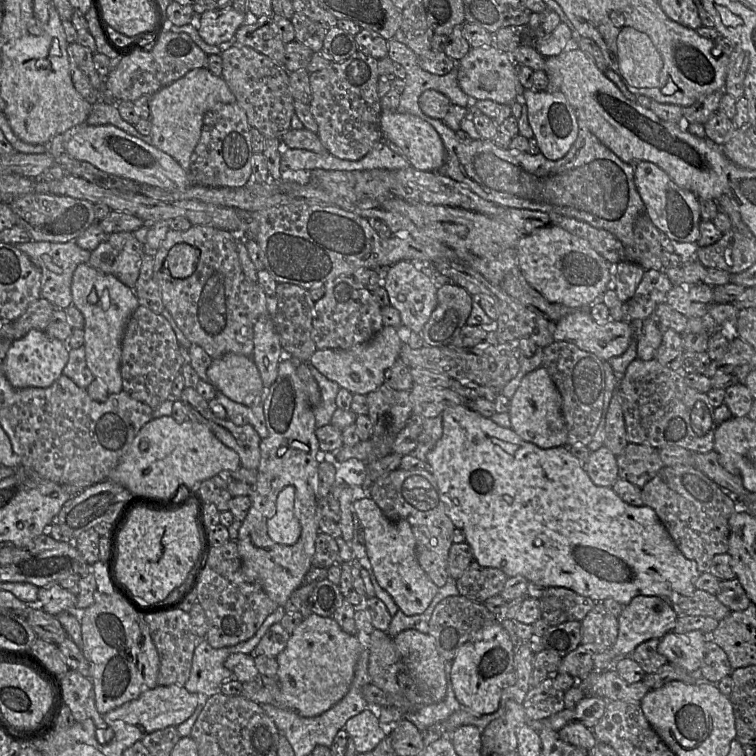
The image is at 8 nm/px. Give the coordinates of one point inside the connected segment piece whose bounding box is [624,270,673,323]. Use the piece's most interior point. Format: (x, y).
(652, 290)

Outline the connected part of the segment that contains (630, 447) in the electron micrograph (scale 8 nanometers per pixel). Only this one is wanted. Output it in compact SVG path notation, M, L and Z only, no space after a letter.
M628 443L617 463L619 478L640 488L664 467L658 449L646 444Z

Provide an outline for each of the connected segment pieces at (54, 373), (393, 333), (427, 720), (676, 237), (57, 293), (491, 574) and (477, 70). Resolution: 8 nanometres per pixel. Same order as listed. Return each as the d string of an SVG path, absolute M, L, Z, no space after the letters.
M30 330L12 343L2 361L2 370L14 388L47 388L63 375L68 355L69 348L66 342L49 337L44 331Z
M384 326L372 339L349 349L316 350L309 362L326 378L353 394L375 391L385 382L385 372L399 357L402 341L401 328Z
M449 681L446 696L442 701L407 712L403 714L403 719L412 722L423 732L430 728L437 728L439 724L460 709L462 706L456 698L451 681Z
M649 161L635 164L634 181L645 212L658 230L678 243L697 242L701 215L699 199L693 192L679 187L664 170Z
M75 240L65 243L30 241L14 246L25 253L31 262L39 268L41 272L41 297L48 300L55 308L66 310L72 304L71 284L73 273L79 264L89 262L91 252L80 248Z
M474 559L456 580L456 586L461 596L483 603L490 597L500 595L508 578L502 570L483 567Z
M494 45L471 48L457 62L457 68L459 87L472 101L492 100L499 104L512 105L522 99L525 88L518 79L514 61L508 53L499 50Z

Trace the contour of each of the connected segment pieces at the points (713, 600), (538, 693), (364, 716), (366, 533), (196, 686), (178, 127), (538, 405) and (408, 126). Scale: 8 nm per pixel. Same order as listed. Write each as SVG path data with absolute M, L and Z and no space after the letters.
M696 589L693 595L672 595L667 599L679 617L707 616L721 621L730 610L715 595Z
M550 675L528 691L523 702L527 716L533 720L541 720L562 711L565 709L564 693L565 691L554 687L553 675Z
M369 709L350 718L343 729L352 737L357 754L372 751L386 737L379 719Z
M370 496L355 500L353 507L360 521L365 550L379 585L389 593L405 615L422 614L437 594L438 587L417 560L415 537L410 524L403 519L389 519Z
M198 637L198 643L195 647L195 650L194 650L194 654L193 654L193 659L192 659L192 667L191 667L191 672L190 672L190 676L189 676L189 679L187 680L186 684L185 684L185 688L189 691L189 692L192 692L192 693L196 693L196 694L205 694L206 696L208 697L211 697L217 693L220 693L221 692L221 685L224 681L231 681L231 680L234 680L236 679L236 676L234 675L233 672L231 672L228 668L225 667L225 661L226 659L228 658L228 656L230 656L231 654L233 653L245 653L244 651L242 650L237 650L236 652L232 652L231 653L231 646L230 647L224 647L224 648L213 648L208 642L207 642L207 639L206 638L203 638L203 639L199 639Z
M207 68L193 69L161 88L149 100L152 146L173 157L189 173L191 156L201 135L203 118L219 103L236 103L236 98L224 79L212 74Z
M539 367L526 374L510 399L511 429L523 440L540 448L568 445L568 431L562 414L562 397L548 371Z
M383 110L380 117L382 140L394 144L411 167L426 172L438 171L445 161L445 148L435 129L421 118L408 113Z

